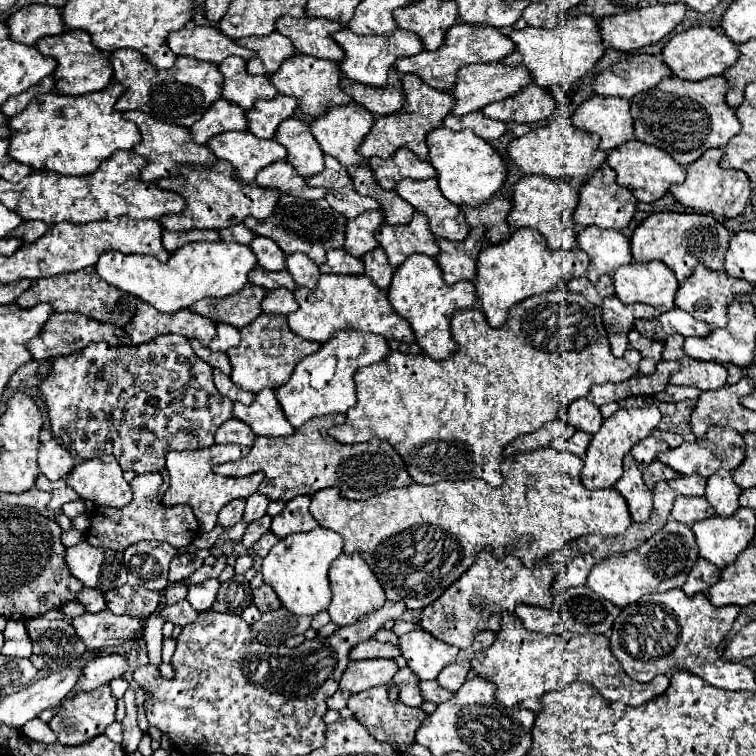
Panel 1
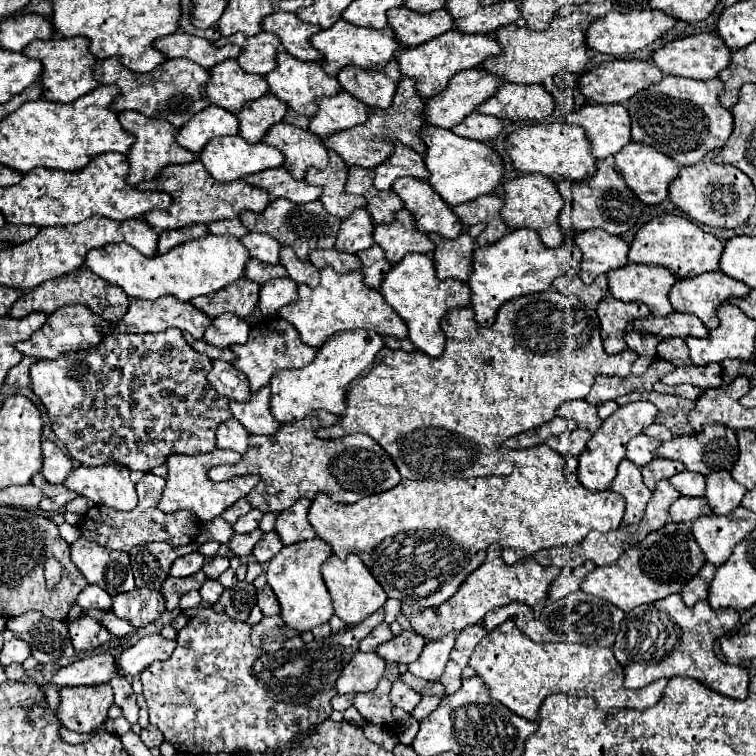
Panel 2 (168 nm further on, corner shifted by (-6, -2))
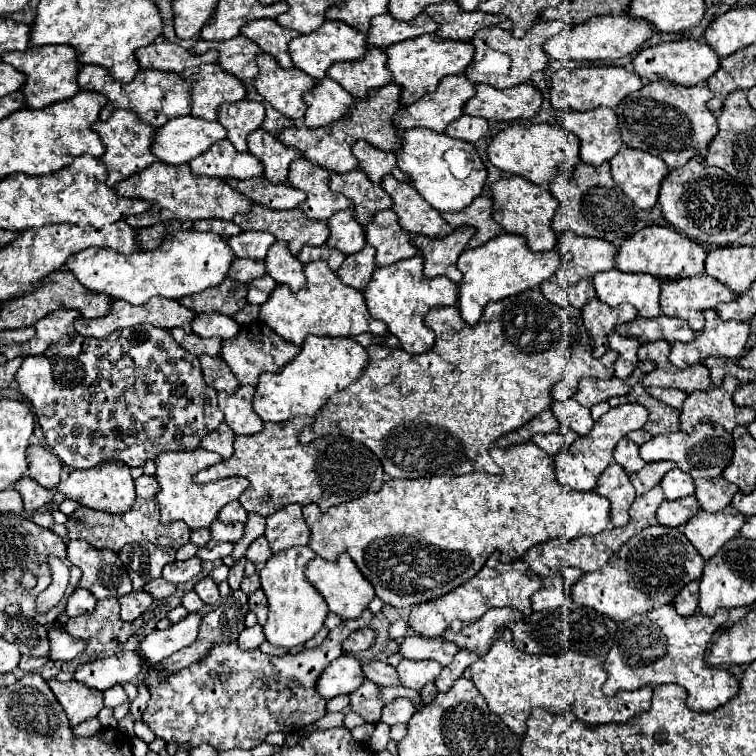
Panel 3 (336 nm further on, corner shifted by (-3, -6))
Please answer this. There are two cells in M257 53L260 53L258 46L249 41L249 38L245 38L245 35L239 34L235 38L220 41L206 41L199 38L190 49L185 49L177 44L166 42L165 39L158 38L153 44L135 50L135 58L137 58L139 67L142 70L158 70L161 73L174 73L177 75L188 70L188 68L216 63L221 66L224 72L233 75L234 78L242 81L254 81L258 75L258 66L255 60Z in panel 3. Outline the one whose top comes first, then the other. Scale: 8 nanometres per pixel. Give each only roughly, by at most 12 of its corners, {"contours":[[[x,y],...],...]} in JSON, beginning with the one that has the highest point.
{"contours":[[[237,35],[202,40],[192,54],[218,52],[216,64],[242,81],[258,75],[258,46]],[[158,38],[135,50],[142,70],[180,75],[216,63],[218,52],[192,54]]]}

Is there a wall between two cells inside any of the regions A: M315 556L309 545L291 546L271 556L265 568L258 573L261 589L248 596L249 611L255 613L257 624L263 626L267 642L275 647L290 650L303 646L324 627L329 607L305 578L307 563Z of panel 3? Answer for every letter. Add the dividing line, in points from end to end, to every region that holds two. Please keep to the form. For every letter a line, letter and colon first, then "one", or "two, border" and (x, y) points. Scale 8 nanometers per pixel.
A: two, border (262, 588), (267, 600), (267, 617), (263, 626)

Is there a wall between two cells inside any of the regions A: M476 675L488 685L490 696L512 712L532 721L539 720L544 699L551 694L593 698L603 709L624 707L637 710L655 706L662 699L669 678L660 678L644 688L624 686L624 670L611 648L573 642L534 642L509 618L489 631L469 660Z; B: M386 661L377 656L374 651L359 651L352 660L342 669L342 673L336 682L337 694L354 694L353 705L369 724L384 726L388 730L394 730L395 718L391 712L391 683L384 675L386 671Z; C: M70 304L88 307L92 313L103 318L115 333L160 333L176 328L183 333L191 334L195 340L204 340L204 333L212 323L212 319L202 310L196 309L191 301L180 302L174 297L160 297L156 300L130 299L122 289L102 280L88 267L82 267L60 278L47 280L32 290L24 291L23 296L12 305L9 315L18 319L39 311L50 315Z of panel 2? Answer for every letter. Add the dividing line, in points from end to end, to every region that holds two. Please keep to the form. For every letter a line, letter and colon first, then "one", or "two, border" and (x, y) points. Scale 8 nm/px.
A: one
B: two, border (383, 677), (377, 682), (373, 690), (359, 692), (355, 695)
C: two, border (131, 299), (121, 319), (111, 326)

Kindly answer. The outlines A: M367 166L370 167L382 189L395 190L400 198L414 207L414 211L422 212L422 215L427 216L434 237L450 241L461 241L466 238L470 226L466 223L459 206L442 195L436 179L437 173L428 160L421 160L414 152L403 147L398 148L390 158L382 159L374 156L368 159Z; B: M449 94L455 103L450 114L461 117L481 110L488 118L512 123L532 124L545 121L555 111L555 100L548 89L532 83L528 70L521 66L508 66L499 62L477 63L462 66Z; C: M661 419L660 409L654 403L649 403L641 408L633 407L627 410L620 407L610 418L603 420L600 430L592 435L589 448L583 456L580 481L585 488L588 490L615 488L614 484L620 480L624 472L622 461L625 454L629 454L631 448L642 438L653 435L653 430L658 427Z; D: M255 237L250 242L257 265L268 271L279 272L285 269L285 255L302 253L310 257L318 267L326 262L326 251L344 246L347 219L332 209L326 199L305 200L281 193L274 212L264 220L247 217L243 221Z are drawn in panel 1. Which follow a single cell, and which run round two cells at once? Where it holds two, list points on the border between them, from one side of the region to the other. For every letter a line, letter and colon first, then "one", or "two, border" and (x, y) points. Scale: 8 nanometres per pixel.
A: two, border (435, 178), (414, 179), (406, 177), (394, 189)
B: two, border (531, 83), (528, 83), (511, 95), (484, 105), (480, 109)
C: one
D: two, border (255, 236), (263, 235), (269, 237), (284, 255)

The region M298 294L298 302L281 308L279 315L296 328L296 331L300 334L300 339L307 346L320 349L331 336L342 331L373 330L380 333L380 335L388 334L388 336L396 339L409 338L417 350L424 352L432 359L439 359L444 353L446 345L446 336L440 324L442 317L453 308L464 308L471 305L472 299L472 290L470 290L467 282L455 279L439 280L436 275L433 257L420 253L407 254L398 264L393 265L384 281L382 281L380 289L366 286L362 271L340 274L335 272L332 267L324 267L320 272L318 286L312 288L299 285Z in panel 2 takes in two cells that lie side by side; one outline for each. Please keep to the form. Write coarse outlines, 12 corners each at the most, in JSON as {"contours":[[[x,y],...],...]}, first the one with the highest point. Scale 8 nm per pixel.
{"contours":[[[407,254],[379,292],[432,359],[446,345],[440,324],[471,305],[467,282],[439,280],[433,257]],[[362,271],[320,272],[279,315],[307,346],[373,330],[408,337],[406,323]]]}

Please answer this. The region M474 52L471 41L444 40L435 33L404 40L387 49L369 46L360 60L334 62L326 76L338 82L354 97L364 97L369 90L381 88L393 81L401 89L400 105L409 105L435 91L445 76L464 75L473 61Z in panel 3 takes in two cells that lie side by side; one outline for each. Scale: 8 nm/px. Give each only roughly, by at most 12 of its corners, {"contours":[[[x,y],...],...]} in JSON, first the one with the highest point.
{"contours":[[[435,33],[393,44],[387,69],[400,105],[464,75],[471,41]],[[384,49],[334,62],[326,76],[354,97],[392,82]]]}

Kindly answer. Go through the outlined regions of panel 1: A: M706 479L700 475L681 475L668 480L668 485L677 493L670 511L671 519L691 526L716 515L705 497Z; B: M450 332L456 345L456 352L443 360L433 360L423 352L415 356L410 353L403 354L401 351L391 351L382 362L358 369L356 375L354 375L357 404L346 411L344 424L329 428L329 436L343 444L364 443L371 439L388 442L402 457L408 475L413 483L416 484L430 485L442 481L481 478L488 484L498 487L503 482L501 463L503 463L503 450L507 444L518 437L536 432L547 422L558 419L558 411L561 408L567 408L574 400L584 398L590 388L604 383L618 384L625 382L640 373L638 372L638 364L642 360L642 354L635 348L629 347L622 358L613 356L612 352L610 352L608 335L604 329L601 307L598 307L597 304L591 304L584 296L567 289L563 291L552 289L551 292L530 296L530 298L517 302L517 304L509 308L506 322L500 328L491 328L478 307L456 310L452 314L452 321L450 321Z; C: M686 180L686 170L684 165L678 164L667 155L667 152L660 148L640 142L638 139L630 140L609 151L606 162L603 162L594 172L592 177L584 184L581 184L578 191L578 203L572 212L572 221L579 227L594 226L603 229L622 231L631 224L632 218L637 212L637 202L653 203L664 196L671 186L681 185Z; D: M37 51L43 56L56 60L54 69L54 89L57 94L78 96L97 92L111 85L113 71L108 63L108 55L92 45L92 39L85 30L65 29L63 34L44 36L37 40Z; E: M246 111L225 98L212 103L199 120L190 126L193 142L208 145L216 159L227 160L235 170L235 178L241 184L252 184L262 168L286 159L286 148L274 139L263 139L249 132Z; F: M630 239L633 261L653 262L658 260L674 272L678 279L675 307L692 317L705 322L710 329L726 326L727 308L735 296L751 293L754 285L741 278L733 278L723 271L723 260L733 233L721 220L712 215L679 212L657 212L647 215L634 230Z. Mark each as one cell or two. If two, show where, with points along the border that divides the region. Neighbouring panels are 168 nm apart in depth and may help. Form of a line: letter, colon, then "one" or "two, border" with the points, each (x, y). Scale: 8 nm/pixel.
A: two, border (677, 495), (691, 495), (704, 496)
B: one
C: two, border (605, 162), (615, 172), (615, 179), (638, 201)
D: one
E: two, border (246, 129), (228, 130), (218, 133), (207, 144)
F: two, border (722, 271), (697, 266), (679, 284)

